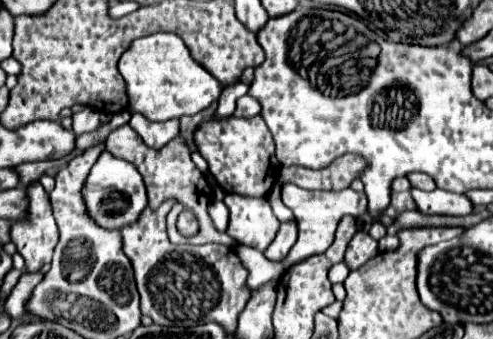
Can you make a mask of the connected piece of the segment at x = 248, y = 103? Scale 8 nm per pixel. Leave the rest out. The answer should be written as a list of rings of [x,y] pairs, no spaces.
[[[244,95],[244,97],[240,97],[238,101],[236,101],[236,111],[234,111],[234,115],[236,117],[254,117],[254,115],[258,115],[260,113],[260,103],[256,103],[256,99],[254,97],[250,97],[250,95]]]

